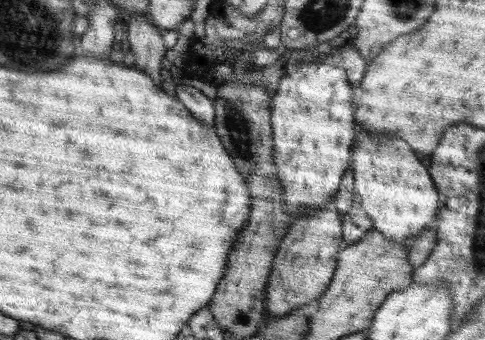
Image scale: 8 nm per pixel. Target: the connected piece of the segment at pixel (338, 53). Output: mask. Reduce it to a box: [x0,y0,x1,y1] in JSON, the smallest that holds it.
[299,45,369,87]

